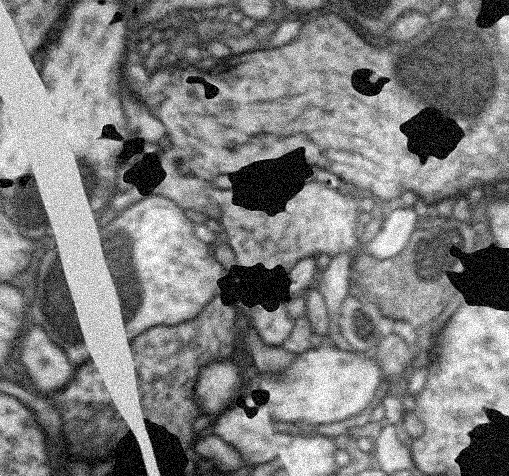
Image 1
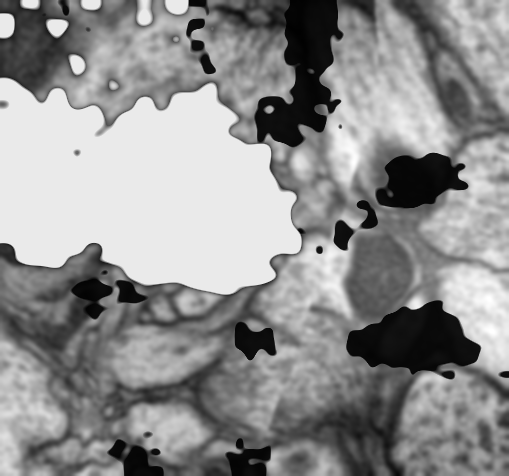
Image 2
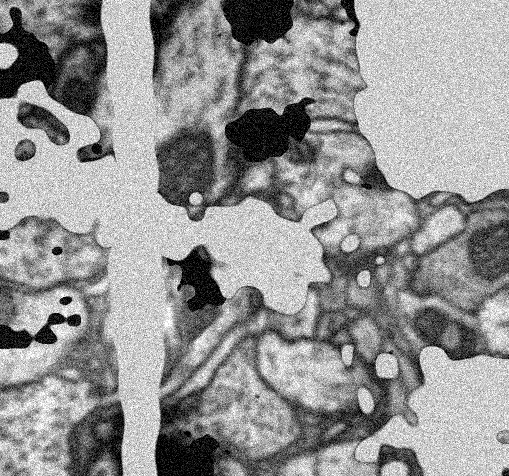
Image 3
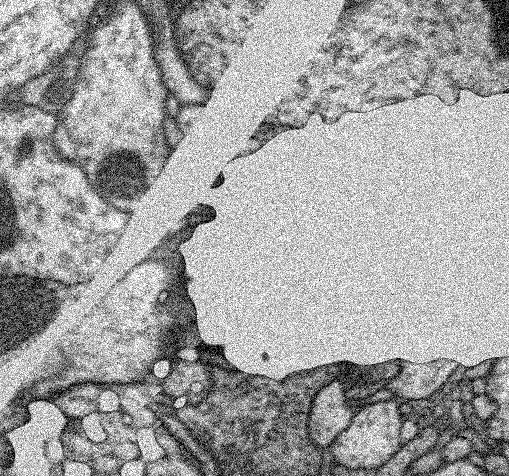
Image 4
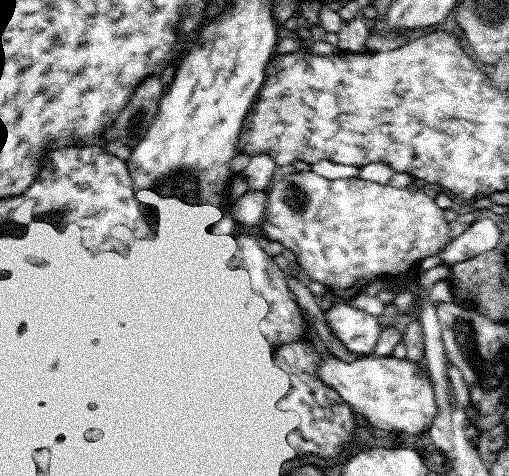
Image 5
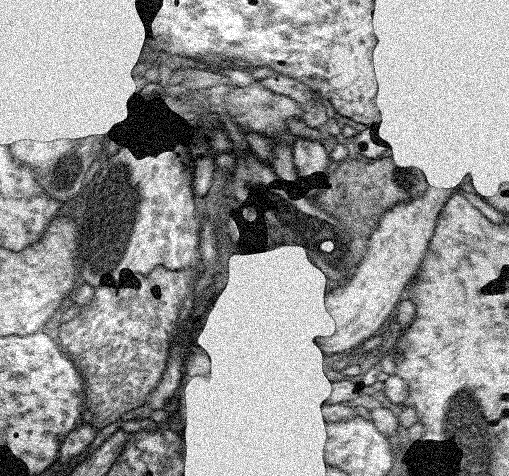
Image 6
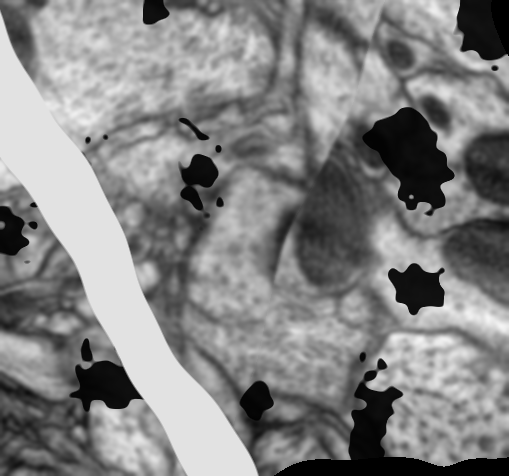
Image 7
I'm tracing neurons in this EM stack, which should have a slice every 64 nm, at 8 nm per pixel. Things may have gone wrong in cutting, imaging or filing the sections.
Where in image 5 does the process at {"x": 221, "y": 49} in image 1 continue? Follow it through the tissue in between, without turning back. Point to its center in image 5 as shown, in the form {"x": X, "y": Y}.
{"x": 329, "y": 21}

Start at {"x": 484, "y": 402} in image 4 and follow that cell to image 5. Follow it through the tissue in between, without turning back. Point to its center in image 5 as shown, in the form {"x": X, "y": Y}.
{"x": 499, "y": 439}

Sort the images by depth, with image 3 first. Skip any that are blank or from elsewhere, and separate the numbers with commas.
3, 5, 2, 1, 4, 7, 6

